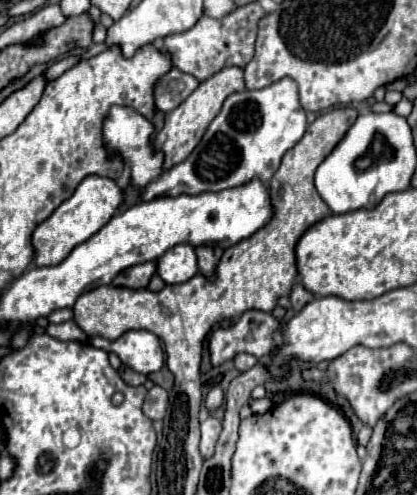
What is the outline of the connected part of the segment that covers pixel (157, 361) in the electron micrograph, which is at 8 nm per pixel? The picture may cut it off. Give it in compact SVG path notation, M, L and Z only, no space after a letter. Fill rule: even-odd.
M129 330L117 340L105 340L101 336L93 336L89 338L89 342L95 348L115 352L125 366L133 368L139 374L157 372L165 364L161 342L149 330Z

